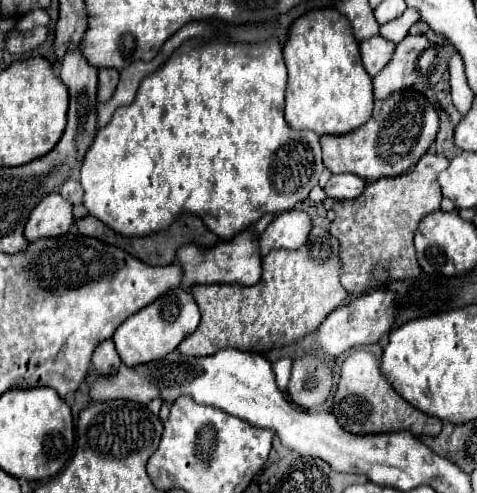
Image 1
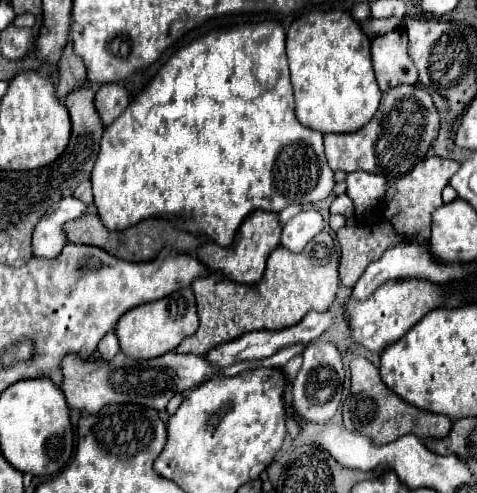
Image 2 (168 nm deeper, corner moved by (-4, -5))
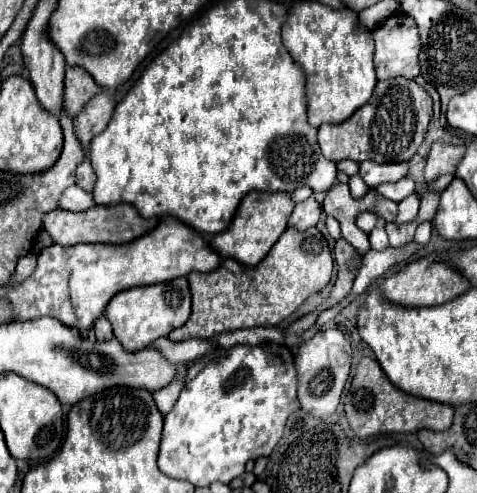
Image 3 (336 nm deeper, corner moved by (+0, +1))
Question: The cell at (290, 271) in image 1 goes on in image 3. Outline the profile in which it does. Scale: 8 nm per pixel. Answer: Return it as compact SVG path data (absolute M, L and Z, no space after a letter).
M317 228L297 232L285 230L269 256L257 268L243 268L231 258L225 258L213 272L191 272L189 286L193 296L193 312L185 326L173 330L169 340L181 342L189 338L211 338L221 332L233 332L253 326L279 326L287 320L311 294L323 290L333 272L333 256Z

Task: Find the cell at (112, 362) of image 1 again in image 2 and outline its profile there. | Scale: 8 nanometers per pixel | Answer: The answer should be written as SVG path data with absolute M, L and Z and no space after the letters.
M109 332L103 336L103 340L99 342L99 356L105 358L105 360L111 360L117 352L119 352L119 342L117 342L117 336L115 332Z

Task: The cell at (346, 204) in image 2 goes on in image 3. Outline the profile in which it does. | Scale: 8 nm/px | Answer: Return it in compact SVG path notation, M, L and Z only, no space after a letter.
M335 184L323 200L323 210L341 222L343 238L347 242L351 242L353 248L357 248L363 254L369 252L369 236L355 226L355 218L357 218L357 214L361 214L365 210L373 212L373 206L375 206L373 190L369 190L369 196L355 200L355 198L351 198L347 184Z

